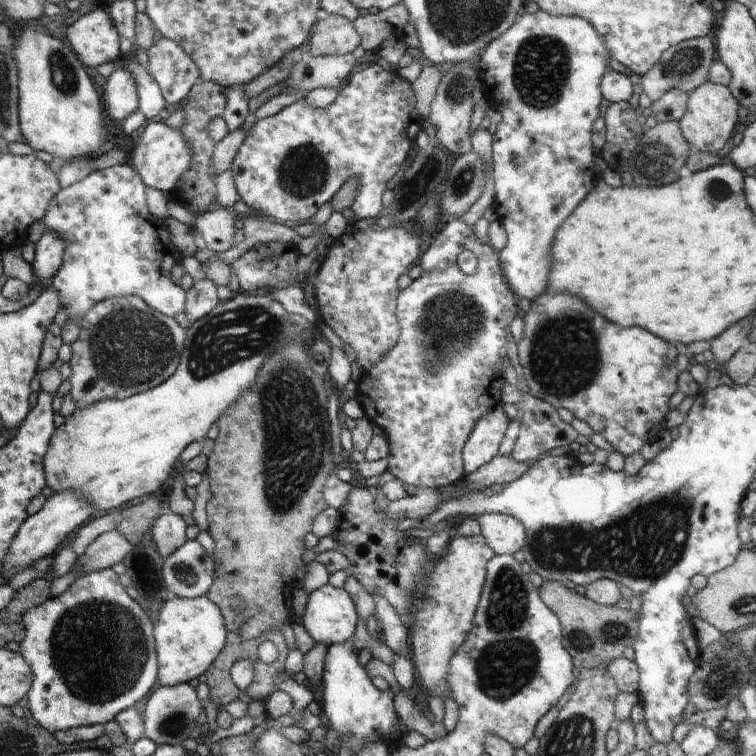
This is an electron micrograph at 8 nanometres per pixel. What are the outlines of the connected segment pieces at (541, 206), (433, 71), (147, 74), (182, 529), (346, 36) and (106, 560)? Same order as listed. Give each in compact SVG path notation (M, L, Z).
M540 10L534 12L534 14L525 12L524 17L516 20L508 31L497 37L495 41L490 42L477 58L478 68L476 70L479 76L477 80L482 85L483 98L492 109L500 112L503 119L498 124L498 130L496 130L496 134L493 136L491 145L491 164L493 165L496 188L496 197L492 208L498 217L497 220L502 223L508 235L506 246L500 252L498 251L497 254L508 284L514 288L515 294L518 294L521 298L540 297L547 290L552 271L552 246L554 245L554 238L557 235L558 228L560 228L566 218L569 218L574 213L576 206L579 206L587 199L587 195L593 190L594 184L592 182L596 178L596 166L594 166L594 146L592 146L590 136L592 136L596 116L600 114L598 112L598 106L602 102L600 82L603 79L603 75L611 70L608 65L609 56L610 48L606 44L606 39L586 19L563 15L555 16Z
M423 62L422 72L413 83L417 110L424 120L430 117L431 103L435 98L442 76L442 71L435 65Z
M135 54L123 58L122 61L128 68L134 69L137 75L141 99L140 111L144 113L147 119L156 118L168 106L166 96L158 80L151 74L150 68L142 66Z
M164 514L155 522L155 540L161 554L168 559L188 542L188 524L181 515Z
M326 14L312 30L310 52L316 56L348 55L362 44L354 22L347 18Z
M118 529L108 533L101 534L92 544L88 550L80 556L79 566L82 573L92 573L103 569L113 569L116 564L122 563L125 557L134 550L135 546L132 545Z

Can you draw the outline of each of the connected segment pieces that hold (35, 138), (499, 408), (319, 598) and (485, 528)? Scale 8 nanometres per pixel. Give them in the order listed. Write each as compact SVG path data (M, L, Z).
M34 21L16 25L21 93L21 128L24 140L35 151L44 151L65 162L80 158L94 159L108 140L105 104L76 49L38 26Z
M498 403L485 413L474 426L463 451L464 467L468 474L488 465L499 454L506 430L512 425L505 403Z
M326 584L309 596L306 613L301 619L316 643L330 648L349 642L359 622L354 600L344 588Z
M485 513L477 520L481 536L495 555L514 555L527 542L527 530L522 522L503 513Z

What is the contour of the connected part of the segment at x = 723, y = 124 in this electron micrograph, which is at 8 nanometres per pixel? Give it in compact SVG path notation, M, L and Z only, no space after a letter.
M705 81L698 89L688 94L684 115L678 121L683 134L694 150L716 153L722 146L726 146L726 140L730 138L736 126L736 112L739 104L730 92L726 85Z

